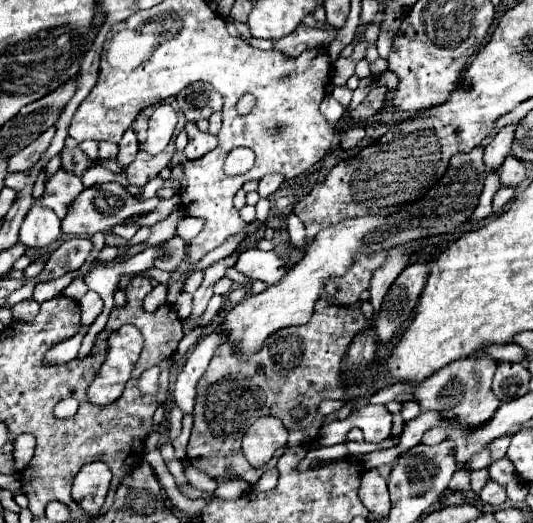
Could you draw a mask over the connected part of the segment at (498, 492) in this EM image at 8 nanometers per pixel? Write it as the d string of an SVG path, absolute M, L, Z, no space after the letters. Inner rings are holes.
M489 481L489 483L481 489L479 497L481 497L485 503L491 503L491 505L501 505L501 503L505 503L505 499L507 499L505 489L503 489L501 485L493 483L493 481Z

